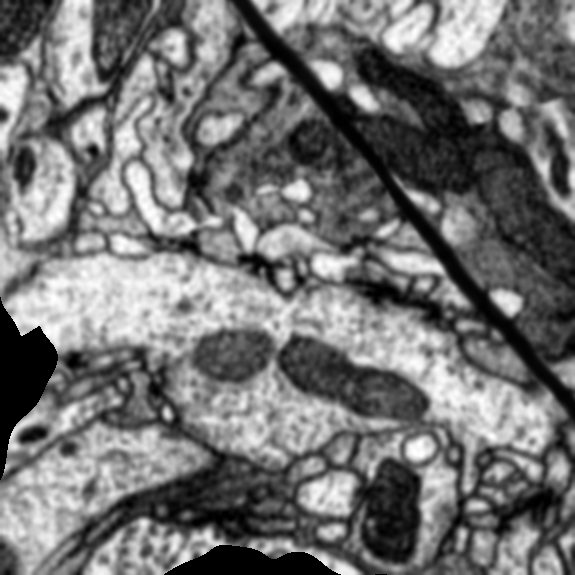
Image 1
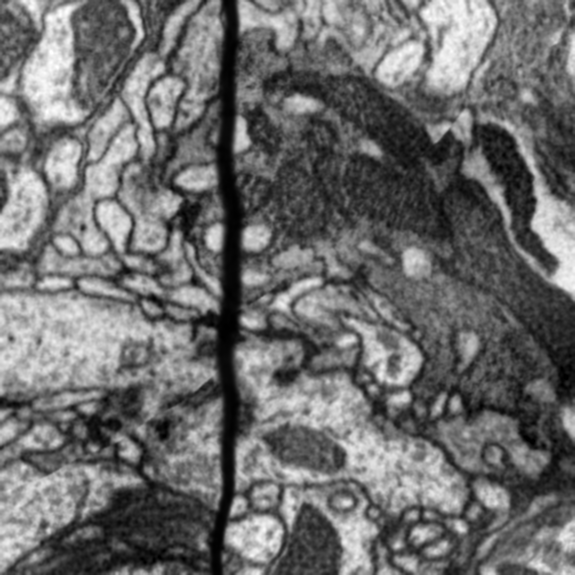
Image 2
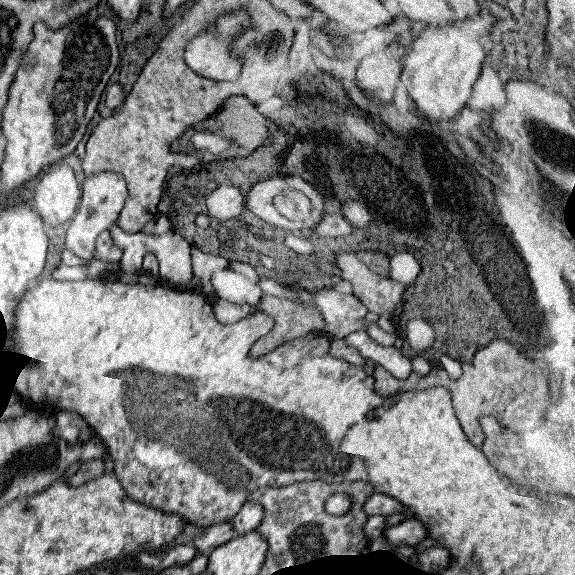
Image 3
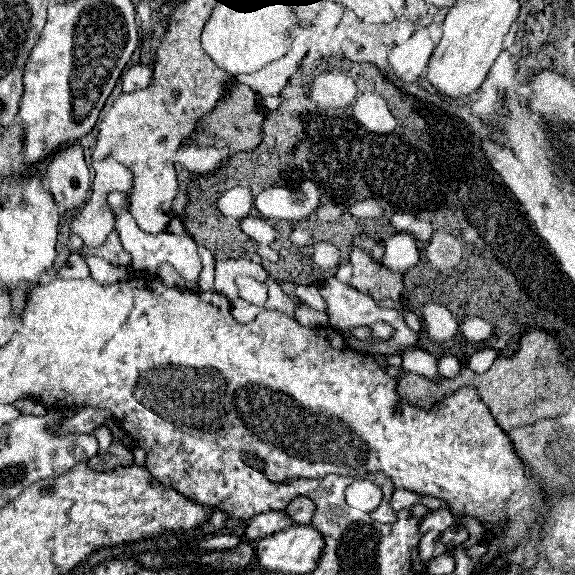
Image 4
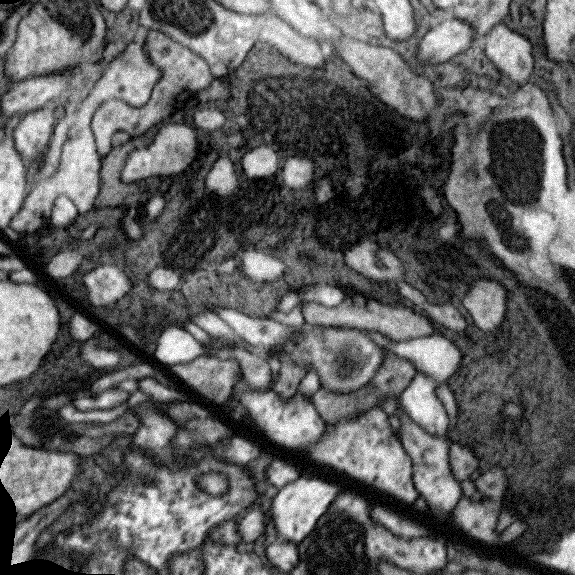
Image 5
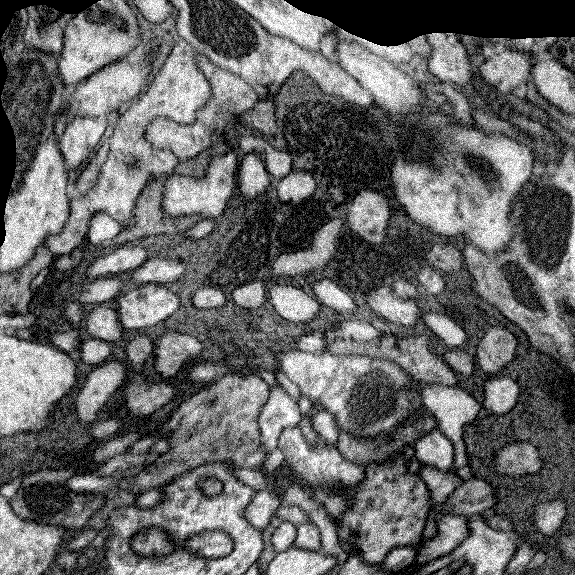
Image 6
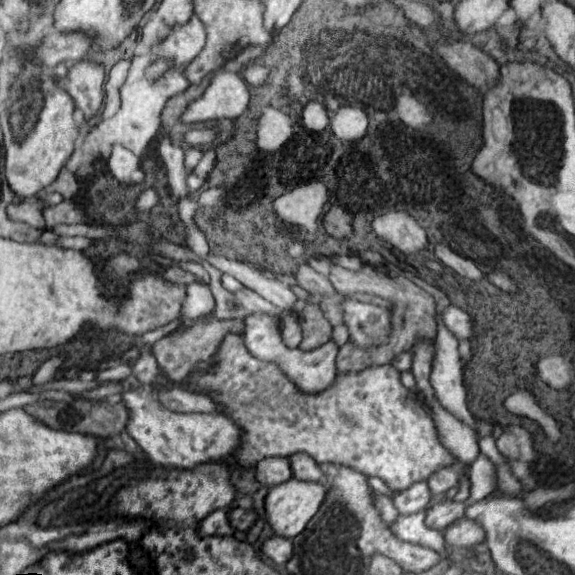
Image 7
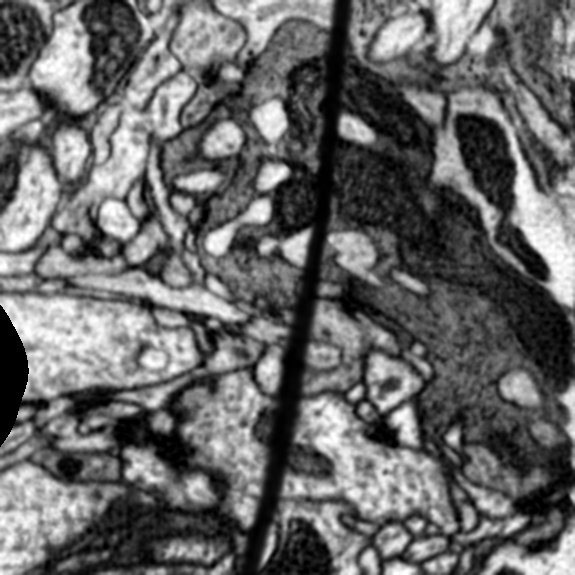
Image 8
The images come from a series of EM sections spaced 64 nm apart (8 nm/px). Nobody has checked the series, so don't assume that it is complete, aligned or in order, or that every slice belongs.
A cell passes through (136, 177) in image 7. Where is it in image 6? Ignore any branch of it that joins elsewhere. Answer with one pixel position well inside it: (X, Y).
(104, 229)

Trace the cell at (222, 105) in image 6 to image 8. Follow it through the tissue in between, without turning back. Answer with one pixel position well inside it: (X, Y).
(204, 38)

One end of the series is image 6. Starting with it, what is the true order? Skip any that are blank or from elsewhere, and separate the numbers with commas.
6, 5, 7, 8, 2, 1, 4, 3

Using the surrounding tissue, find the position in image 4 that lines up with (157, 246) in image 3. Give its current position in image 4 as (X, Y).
(173, 249)

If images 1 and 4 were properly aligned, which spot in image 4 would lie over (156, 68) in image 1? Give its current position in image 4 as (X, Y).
(134, 101)

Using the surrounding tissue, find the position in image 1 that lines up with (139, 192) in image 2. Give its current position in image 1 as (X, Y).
(158, 149)

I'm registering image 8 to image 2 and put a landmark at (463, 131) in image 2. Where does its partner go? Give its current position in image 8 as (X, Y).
(443, 127)

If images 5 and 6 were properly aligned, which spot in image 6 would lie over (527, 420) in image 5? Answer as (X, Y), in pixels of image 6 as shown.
(539, 462)

